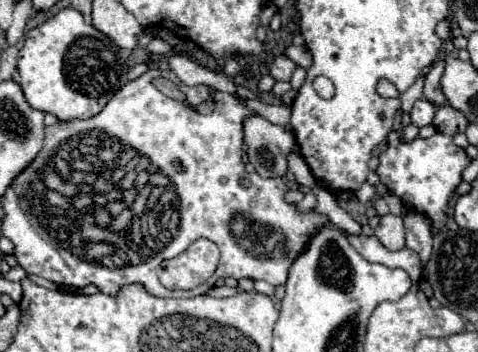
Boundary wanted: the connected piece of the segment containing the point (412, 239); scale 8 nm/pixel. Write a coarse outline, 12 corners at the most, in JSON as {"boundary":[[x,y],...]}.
{"boundary":[[421,213],[405,215],[405,245],[419,255],[423,273],[431,255],[429,225]]}

